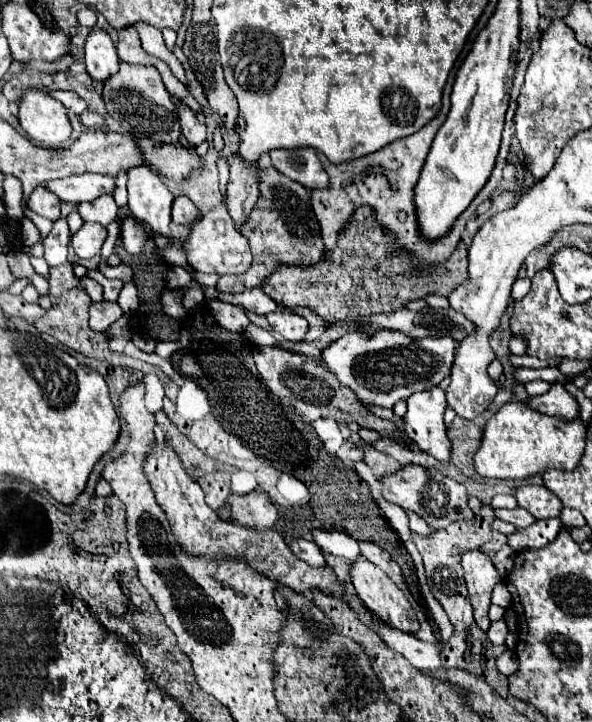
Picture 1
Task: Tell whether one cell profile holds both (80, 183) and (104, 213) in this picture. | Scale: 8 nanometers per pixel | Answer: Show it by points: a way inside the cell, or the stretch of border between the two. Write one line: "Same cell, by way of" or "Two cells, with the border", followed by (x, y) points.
Two cells, with the border (77, 205), (81, 202), (96, 200), (99, 196), (105, 194), (113, 195)

